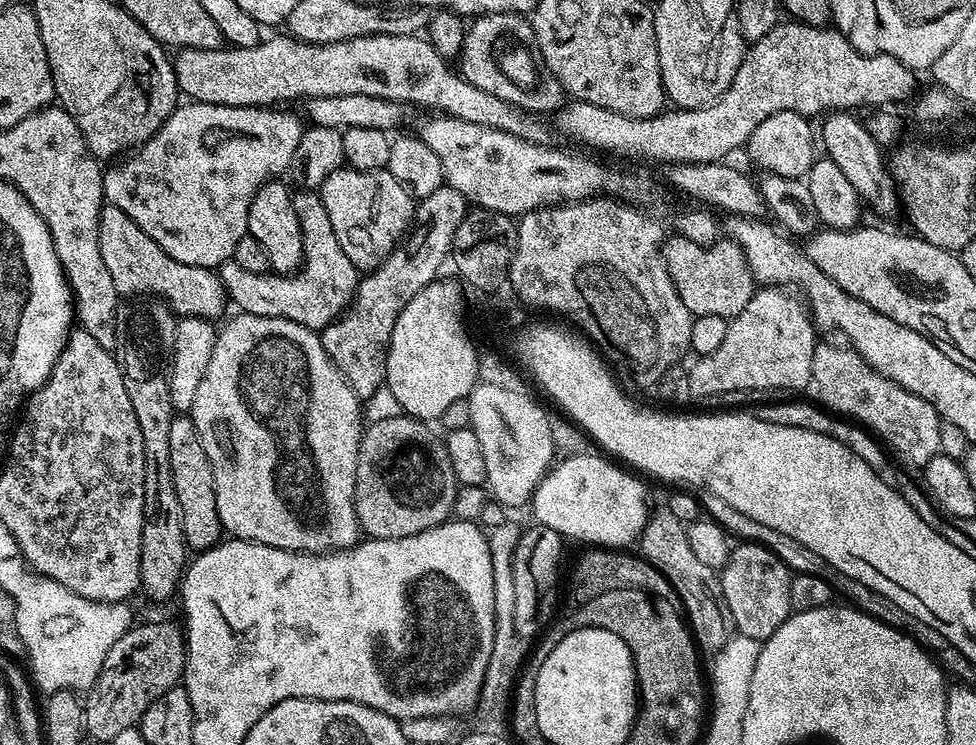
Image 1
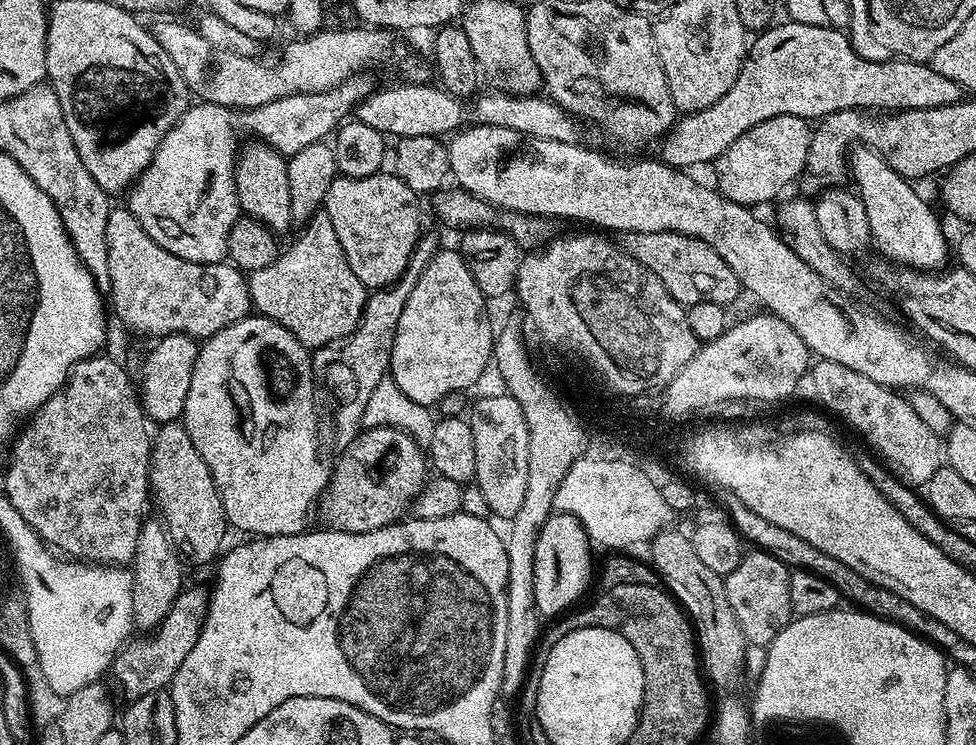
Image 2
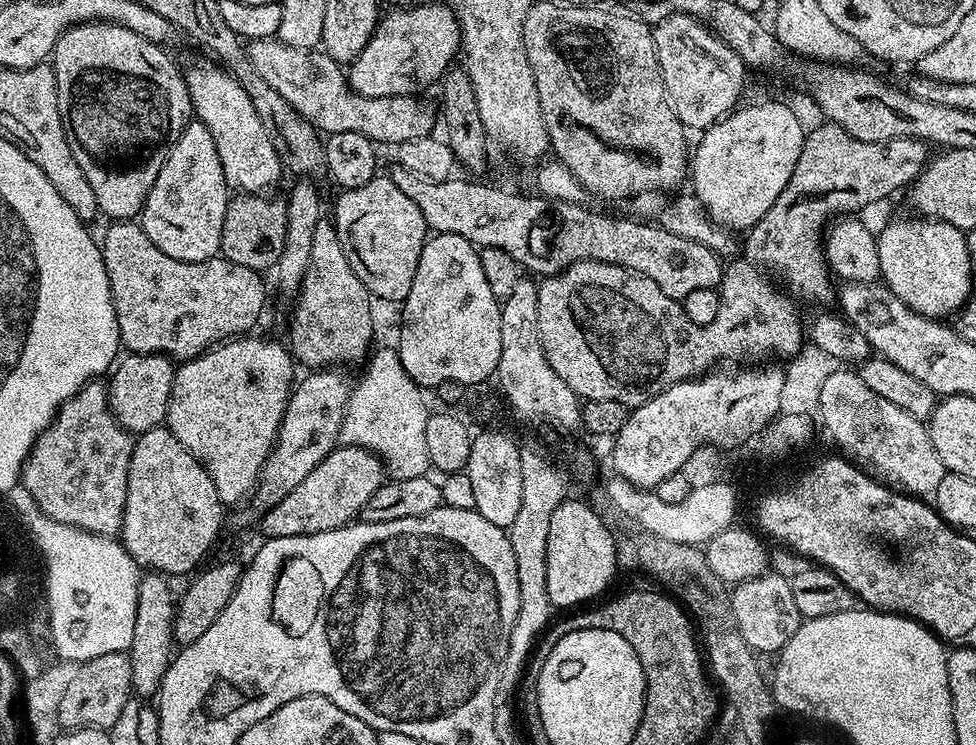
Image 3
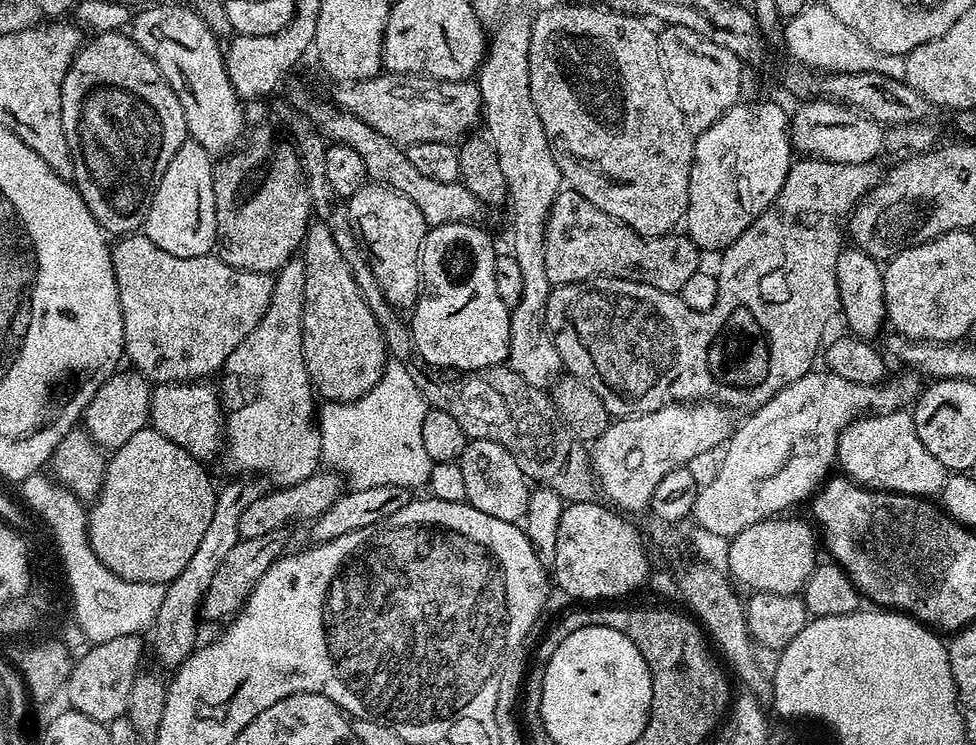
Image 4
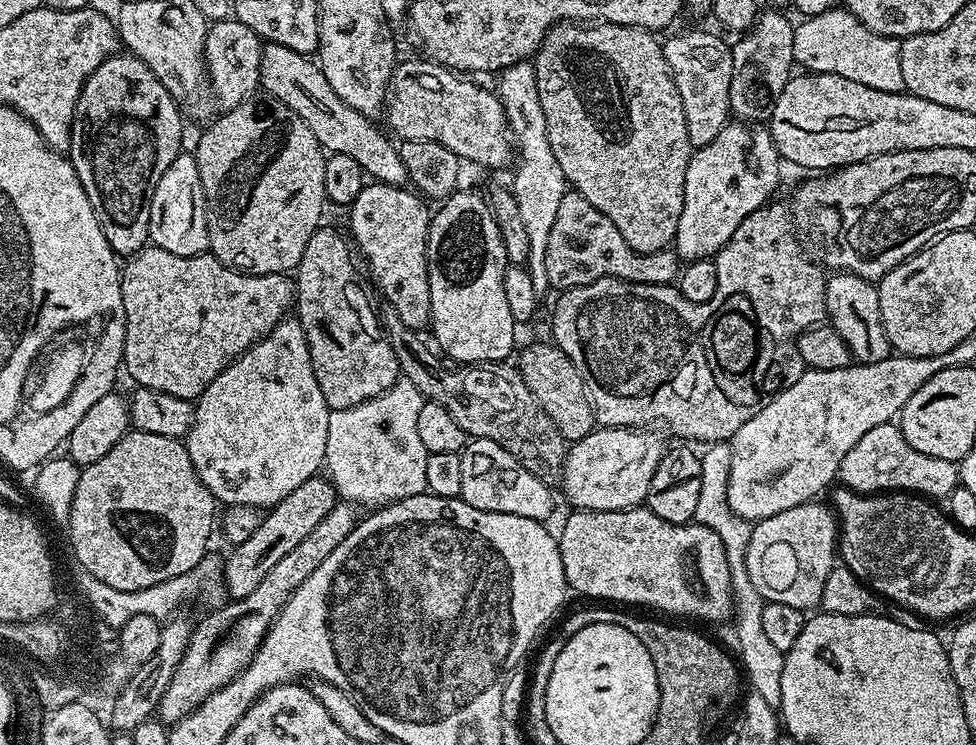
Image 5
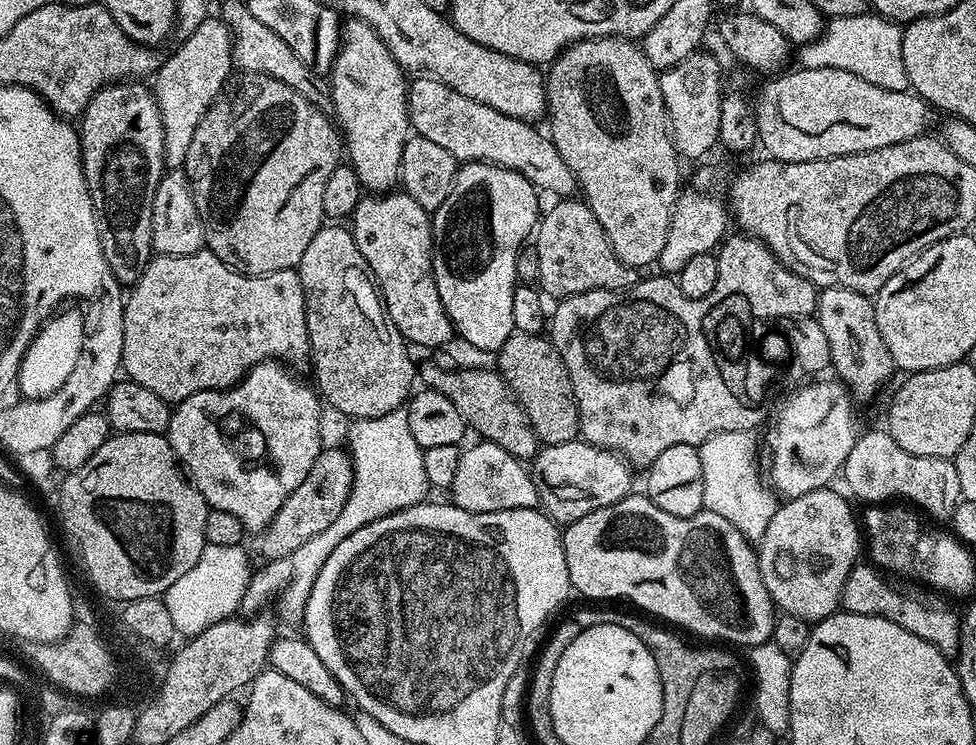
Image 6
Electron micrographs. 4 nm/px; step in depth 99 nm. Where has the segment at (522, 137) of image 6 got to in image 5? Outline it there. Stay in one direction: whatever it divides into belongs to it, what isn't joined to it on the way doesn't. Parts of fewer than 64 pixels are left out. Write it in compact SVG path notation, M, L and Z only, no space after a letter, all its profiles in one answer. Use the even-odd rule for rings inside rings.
M431 58L419 59L401 59L392 71L392 83L386 97L386 117L388 116L389 124L387 127L400 140L438 142L467 163L469 160L470 163L481 164L484 168L504 168L509 163L509 167L514 160L514 148L510 143L508 119L499 95L493 89L491 92L490 89L475 84L472 81L475 79L465 78L461 73L445 68L443 64L438 64Z

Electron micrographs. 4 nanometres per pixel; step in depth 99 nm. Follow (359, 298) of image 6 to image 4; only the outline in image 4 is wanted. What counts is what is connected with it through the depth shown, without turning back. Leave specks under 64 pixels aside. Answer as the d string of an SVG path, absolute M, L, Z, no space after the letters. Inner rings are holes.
M316 222L309 227L304 237L302 255L306 266L306 298L304 299L304 361L306 370L312 379L313 389L325 401L334 404L345 404L362 398L382 378L384 366L390 357L384 347L384 334L380 324L374 318L370 306L366 306L364 295L354 282L354 274L342 258L342 250L334 243L334 234L326 226Z

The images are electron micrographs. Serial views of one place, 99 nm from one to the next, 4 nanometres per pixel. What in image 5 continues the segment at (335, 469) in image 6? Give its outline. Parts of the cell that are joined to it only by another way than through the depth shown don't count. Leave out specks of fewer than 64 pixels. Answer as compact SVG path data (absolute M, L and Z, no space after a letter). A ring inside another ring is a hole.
M317 474L302 482L294 494L286 494L282 502L267 509L258 530L254 530L246 542L235 545L228 558L226 556L227 595L231 599L241 600L246 598L246 594L254 594L254 589L260 585L262 578L266 578L266 574L274 570L275 564L281 558L286 558L286 554L290 554L290 550L294 550L294 546L298 546L298 542L302 542L302 538L306 538L306 534L310 534L310 530L314 530L314 526L318 526L326 514L330 514L337 502L338 495L331 479Z

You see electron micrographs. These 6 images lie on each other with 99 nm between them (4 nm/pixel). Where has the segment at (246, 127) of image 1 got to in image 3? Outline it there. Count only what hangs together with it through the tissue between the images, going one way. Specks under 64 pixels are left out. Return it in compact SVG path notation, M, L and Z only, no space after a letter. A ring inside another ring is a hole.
M416 2L411 8L388 10L381 15L370 42L366 42L360 57L352 61L346 75L352 91L363 96L410 96L427 84L443 80L461 48L460 20L452 8L447 3ZM192 118L184 125L182 134L168 152L166 162L146 198L144 211L140 213L138 223L150 238L150 242L154 242L158 250L162 250L162 254L170 254L170 258L178 258L182 262L210 260L220 251L222 222L226 218L229 199L230 189L222 174L222 162L218 162L214 138L210 138L210 130L206 130L201 120Z

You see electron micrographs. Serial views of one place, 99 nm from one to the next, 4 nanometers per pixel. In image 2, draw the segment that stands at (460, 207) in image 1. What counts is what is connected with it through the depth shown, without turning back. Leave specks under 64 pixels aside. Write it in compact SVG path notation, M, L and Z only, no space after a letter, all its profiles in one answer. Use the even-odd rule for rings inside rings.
M428 234L421 235L400 279L395 280L388 288L375 289L369 295L355 330L343 340L337 340L335 344L328 344L311 353L312 372L322 385L323 391L325 388L336 403L337 449L344 449L362 430L366 402L370 402L370 394L374 394L378 382L382 382L389 375L394 338L398 334L398 318L402 318L406 298L410 298L410 290L414 290L422 270L426 270L430 258L434 258L437 251L435 238Z

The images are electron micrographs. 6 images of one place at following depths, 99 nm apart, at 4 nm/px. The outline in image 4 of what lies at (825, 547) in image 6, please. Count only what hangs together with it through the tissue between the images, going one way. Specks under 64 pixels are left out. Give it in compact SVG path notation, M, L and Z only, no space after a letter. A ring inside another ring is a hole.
M784 519L758 521L756 525L747 526L729 539L729 573L733 577L736 575L748 590L795 596L803 593L804 583L816 568L818 536L813 525L807 519Z

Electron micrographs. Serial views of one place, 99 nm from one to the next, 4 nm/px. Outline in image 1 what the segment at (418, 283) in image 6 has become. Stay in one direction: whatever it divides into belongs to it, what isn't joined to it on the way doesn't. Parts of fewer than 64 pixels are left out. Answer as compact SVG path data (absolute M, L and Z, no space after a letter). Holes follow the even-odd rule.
M347 166L334 170L330 178L318 189L322 202L326 206L326 214L330 214L330 222L334 226L334 235L346 253L346 258L354 262L357 273L373 272L387 258L405 232L408 231L414 215L414 197L400 185L386 170L378 172L356 172Z

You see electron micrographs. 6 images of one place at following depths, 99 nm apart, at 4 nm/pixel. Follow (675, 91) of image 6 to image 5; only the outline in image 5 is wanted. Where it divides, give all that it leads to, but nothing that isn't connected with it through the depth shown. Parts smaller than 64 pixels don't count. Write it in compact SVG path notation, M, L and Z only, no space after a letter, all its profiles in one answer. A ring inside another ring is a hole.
M680 32L667 41L663 41L664 57L668 63L668 71L672 73L672 81L682 98L682 110L686 114L686 134L690 134L693 149L706 146L718 138L721 130L730 123L730 78L732 77L732 49L729 41L715 36L712 32Z

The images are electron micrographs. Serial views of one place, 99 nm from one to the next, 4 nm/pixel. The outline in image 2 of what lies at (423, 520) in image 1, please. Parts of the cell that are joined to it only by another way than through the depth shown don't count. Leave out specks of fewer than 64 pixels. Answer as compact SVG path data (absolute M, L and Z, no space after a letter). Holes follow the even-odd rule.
M364 428L339 455L336 465L331 465L328 487L318 501L318 516L320 512L333 532L366 534L403 521L430 476L425 449L397 428Z

